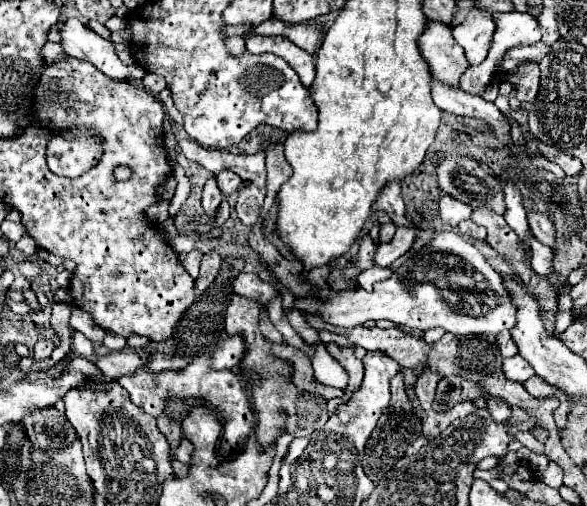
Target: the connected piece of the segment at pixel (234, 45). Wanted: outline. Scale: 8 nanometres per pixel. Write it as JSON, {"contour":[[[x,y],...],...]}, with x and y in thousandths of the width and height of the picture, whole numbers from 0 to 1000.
{"contour":[[[385,71],[385,95],[392,107],[399,111],[409,111],[419,103],[419,87],[416,87],[416,75],[412,71]]]}

